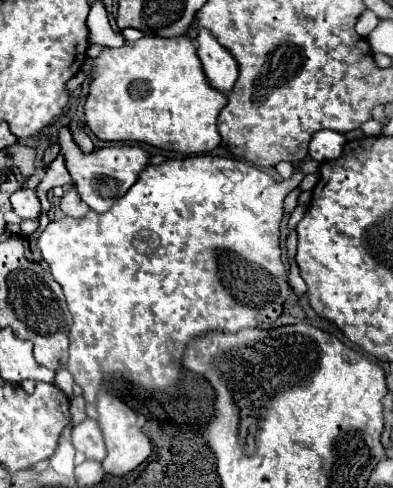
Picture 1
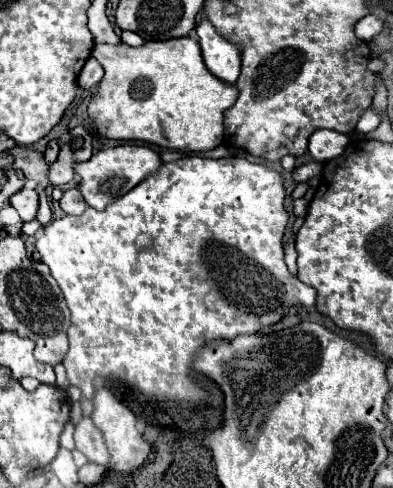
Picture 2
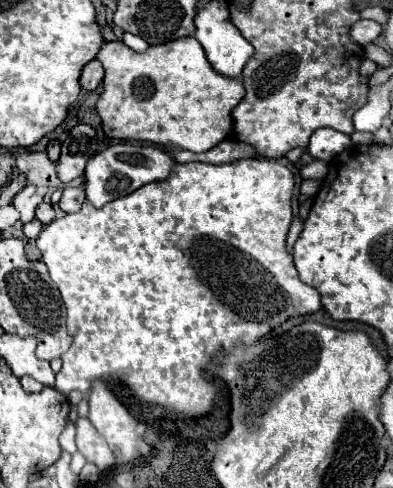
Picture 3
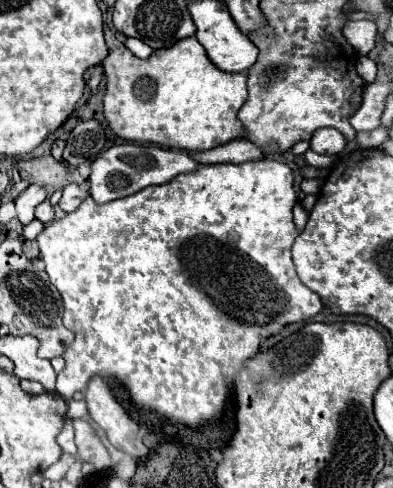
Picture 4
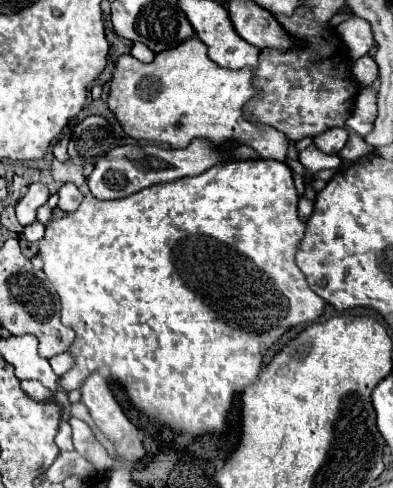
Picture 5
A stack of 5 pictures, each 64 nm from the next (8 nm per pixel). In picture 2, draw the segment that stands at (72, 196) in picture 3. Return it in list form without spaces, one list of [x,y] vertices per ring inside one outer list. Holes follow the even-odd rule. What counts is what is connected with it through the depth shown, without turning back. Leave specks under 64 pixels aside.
[[[72,188],[72,190],[66,190],[64,196],[60,198],[60,208],[62,208],[66,214],[80,216],[80,214],[86,210],[86,202],[84,202],[84,198],[80,196],[80,192],[78,192],[76,188]]]

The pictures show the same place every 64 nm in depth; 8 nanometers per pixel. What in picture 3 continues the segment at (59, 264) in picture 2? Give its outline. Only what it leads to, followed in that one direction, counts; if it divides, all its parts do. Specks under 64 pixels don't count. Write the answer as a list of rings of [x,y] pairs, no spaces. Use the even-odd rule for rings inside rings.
[[[242,158],[242,160],[234,160],[226,164],[186,162],[186,164],[172,166],[170,176],[166,180],[144,184],[136,192],[108,202],[104,208],[94,208],[92,204],[86,202],[80,212],[66,214],[64,218],[54,220],[48,226],[44,226],[40,236],[36,238],[36,246],[42,252],[42,260],[46,262],[52,280],[60,288],[60,294],[68,312],[68,320],[66,320],[68,334],[72,336],[72,346],[62,356],[62,370],[60,374],[56,374],[56,390],[60,390],[62,394],[80,390],[84,396],[88,396],[94,380],[116,376],[126,386],[130,386],[130,390],[140,402],[156,404],[172,414],[198,418],[212,412],[214,396],[218,388],[212,380],[206,380],[204,374],[210,360],[218,352],[228,352],[236,344],[254,344],[266,332],[280,326],[284,320],[320,310],[318,290],[300,282],[298,272],[292,264],[292,256],[286,252],[286,234],[292,222],[292,204],[290,204],[292,188],[294,188],[294,176],[290,168],[276,160]]]

